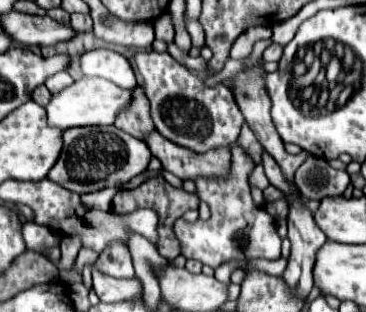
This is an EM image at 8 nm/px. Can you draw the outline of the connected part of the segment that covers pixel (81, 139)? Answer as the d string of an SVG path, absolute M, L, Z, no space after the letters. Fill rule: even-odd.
M115 125L109 127L75 127L63 131L63 149L57 159L57 163L49 171L49 179L53 183L59 183L61 187L67 187L69 191L81 191L81 193L93 193L105 187L115 187L131 181L139 173L147 169L151 161L149 147L117 129Z

